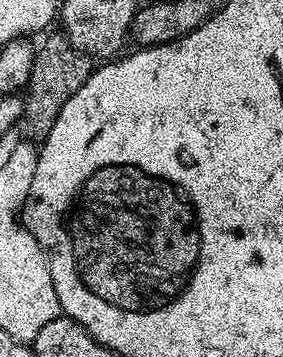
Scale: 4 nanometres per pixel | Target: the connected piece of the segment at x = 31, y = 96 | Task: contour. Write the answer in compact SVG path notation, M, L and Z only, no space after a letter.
M63 34L46 37L44 45L41 48L39 45L35 53L24 96L23 119L26 124L28 120L28 128L37 138L43 138L50 134L58 114L62 114L62 106L66 106L68 99L84 85L86 78L90 78L90 74L94 71L94 60L73 46Z

